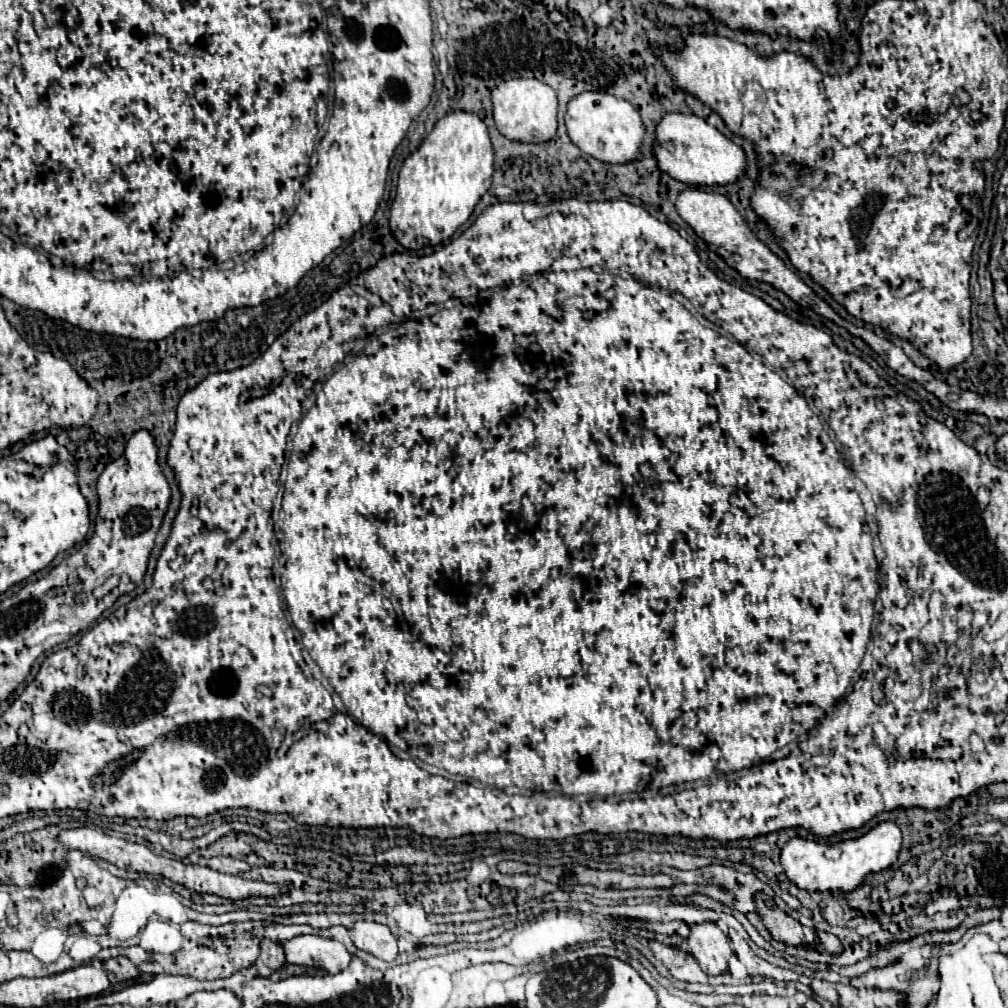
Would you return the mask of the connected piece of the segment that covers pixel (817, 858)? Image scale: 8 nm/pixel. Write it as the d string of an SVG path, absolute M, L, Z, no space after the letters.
M883 821L859 839L841 841L837 845L821 845L801 837L791 839L781 851L781 865L791 883L805 891L853 891L869 873L881 873L897 863L901 849L901 831L895 823Z

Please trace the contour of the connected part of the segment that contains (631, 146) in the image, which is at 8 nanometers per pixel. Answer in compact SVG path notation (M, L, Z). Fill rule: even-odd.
M587 91L569 101L565 113L565 125L571 141L587 155L603 163L631 163L641 157L641 143L645 125L639 111L625 99L617 99L609 93Z

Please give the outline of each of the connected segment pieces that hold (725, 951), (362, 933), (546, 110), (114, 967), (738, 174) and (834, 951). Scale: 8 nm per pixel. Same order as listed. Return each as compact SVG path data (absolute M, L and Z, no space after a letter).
M715 923L693 925L689 933L689 949L707 975L721 975L727 971L727 961L733 955L725 933Z
M357 921L351 929L351 941L357 949L367 951L383 961L393 961L397 957L397 937L387 925L375 921Z
M509 79L491 91L493 117L497 129L511 141L521 143L545 143L557 133L557 95L555 91L537 79Z
M113 957L105 963L107 975L111 983L121 983L127 979L135 979L139 975L139 969L127 959L127 957Z
M665 115L663 121L657 125L657 139L659 143L655 145L655 157L661 171L687 185L729 185L741 179L747 171L745 151L731 139L727 139L717 127L709 125L697 115Z
M823 935L823 953L829 953L829 955L839 955L843 953L843 945L841 941L835 937L835 935Z

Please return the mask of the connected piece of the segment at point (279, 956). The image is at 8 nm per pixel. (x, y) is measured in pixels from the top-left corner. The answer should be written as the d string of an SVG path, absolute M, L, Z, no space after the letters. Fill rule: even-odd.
M261 941L261 953L255 961L255 967L259 971L261 977L269 977L273 971L281 969L285 965L285 955L283 955L283 947L279 943L273 941Z

